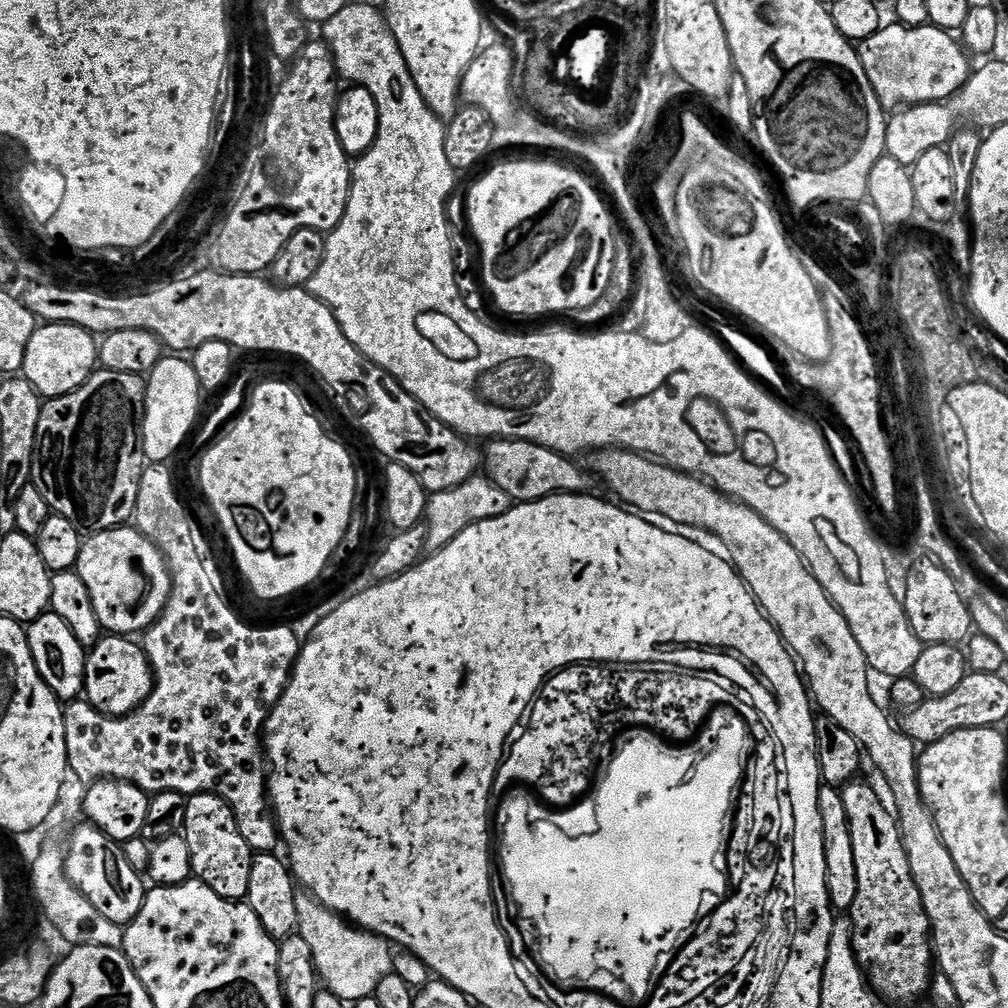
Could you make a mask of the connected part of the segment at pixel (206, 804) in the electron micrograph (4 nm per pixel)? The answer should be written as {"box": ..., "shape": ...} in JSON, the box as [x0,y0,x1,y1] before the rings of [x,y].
{"box":[182,792,254,901],"shape":[[[213,792],[189,796],[187,802],[182,835],[190,850],[191,875],[210,886],[214,894],[227,900],[243,901],[250,890],[250,866],[254,853],[246,838],[242,838],[242,830],[238,830],[232,808]]]}

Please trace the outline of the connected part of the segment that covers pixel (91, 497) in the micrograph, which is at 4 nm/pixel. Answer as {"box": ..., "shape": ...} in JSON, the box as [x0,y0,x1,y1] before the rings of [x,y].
{"box":[32,370,147,533],"shape":[[[97,370],[78,390],[48,400],[41,407],[36,435],[38,458],[32,467],[32,483],[42,490],[42,498],[50,502],[55,515],[70,518],[70,522],[89,533],[119,528],[135,517],[138,486],[146,467],[138,425],[144,418],[147,389],[144,376]]]}

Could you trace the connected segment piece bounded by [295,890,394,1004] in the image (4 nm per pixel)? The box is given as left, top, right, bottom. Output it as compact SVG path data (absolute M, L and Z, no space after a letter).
M297 891L295 901L298 911L297 935L309 945L317 977L325 989L345 1004L355 1004L364 998L373 997L378 984L392 972L394 950L391 943L330 911L317 902L311 893Z

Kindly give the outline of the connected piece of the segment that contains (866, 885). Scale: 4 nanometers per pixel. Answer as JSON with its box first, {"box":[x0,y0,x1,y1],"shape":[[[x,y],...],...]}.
{"box":[842,782,934,1004],"shape":[[[849,782],[842,788],[858,870],[858,894],[850,909],[852,945],[873,992],[885,1001],[908,1004],[915,996],[927,993],[934,983],[932,923],[914,880],[893,809],[880,801],[870,785],[860,783]]]}

